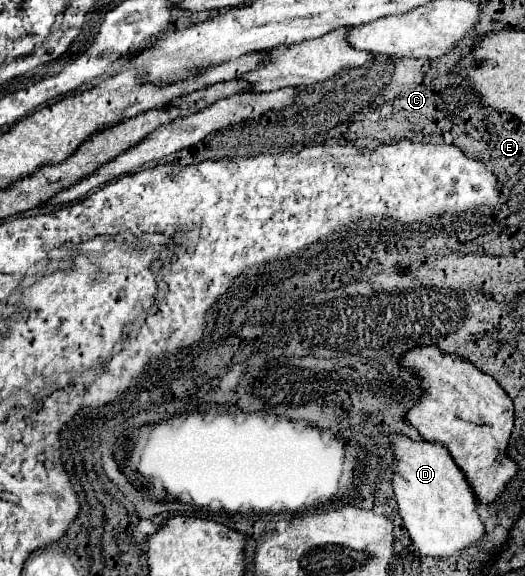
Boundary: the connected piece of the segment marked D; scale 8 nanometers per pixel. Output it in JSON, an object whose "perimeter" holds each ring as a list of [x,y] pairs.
{"perimeter":[[[393,435],[397,467],[393,475],[395,499],[403,523],[419,549],[427,557],[453,557],[477,545],[485,537],[485,525],[477,513],[477,497],[465,473],[455,465],[449,451],[437,443],[413,441]]]}

